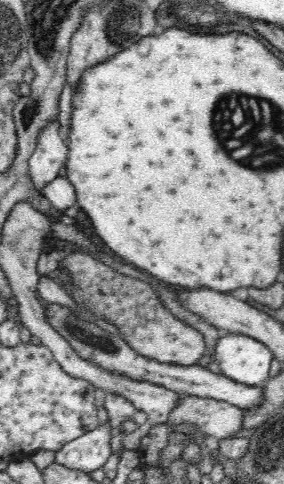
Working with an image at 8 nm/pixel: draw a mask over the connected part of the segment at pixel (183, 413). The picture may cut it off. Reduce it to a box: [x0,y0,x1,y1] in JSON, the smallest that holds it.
[167,395,244,440]

